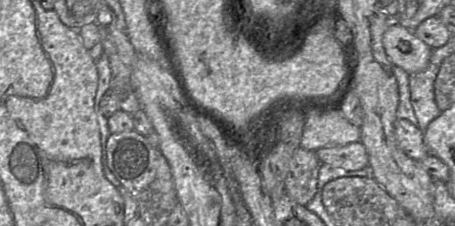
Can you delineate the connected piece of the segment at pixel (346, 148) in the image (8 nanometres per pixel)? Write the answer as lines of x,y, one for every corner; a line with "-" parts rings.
361,141
342,146
323,147
315,153
321,164
346,171
356,171
368,166
368,155

